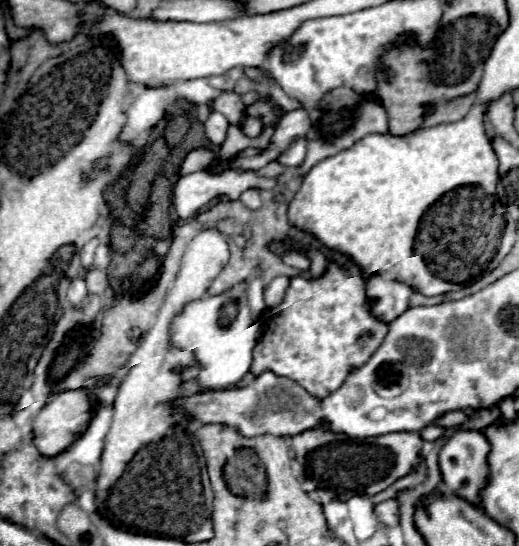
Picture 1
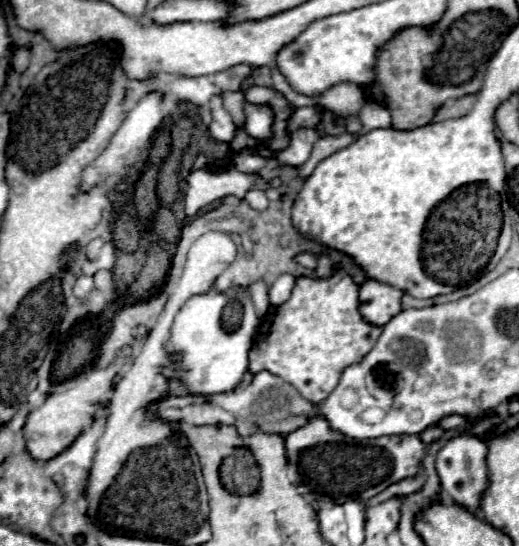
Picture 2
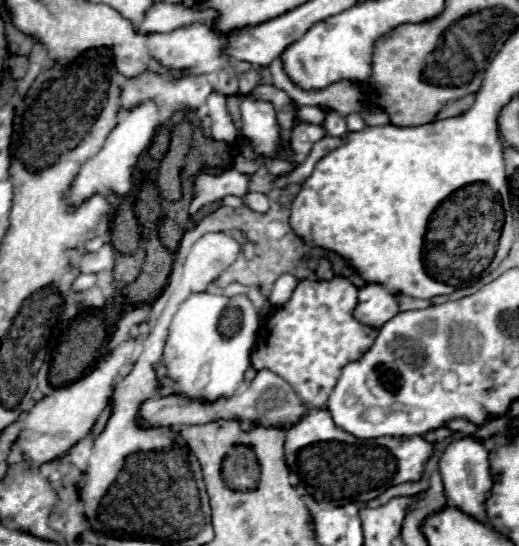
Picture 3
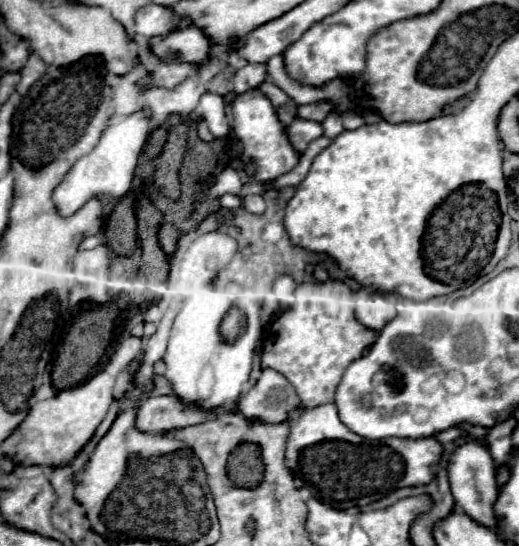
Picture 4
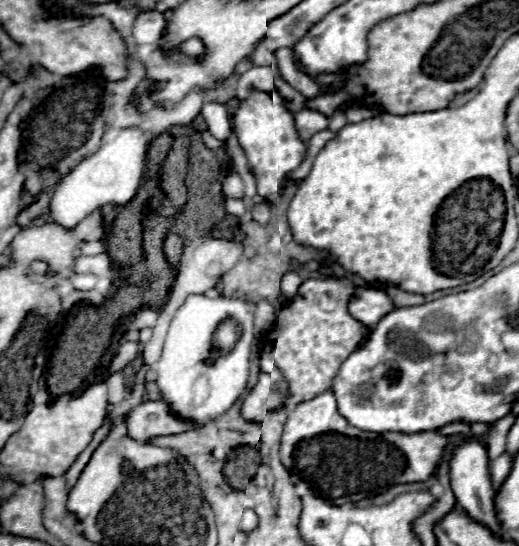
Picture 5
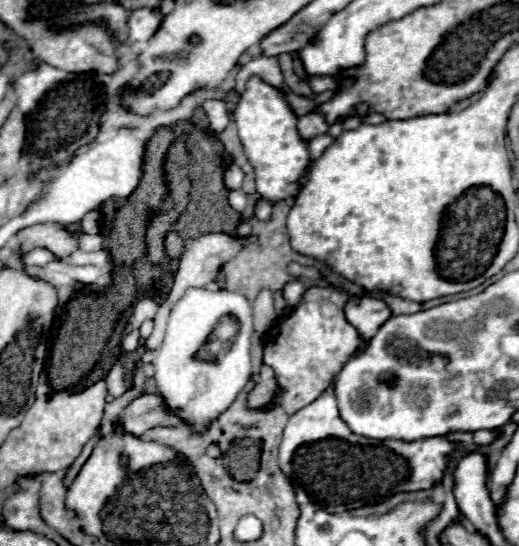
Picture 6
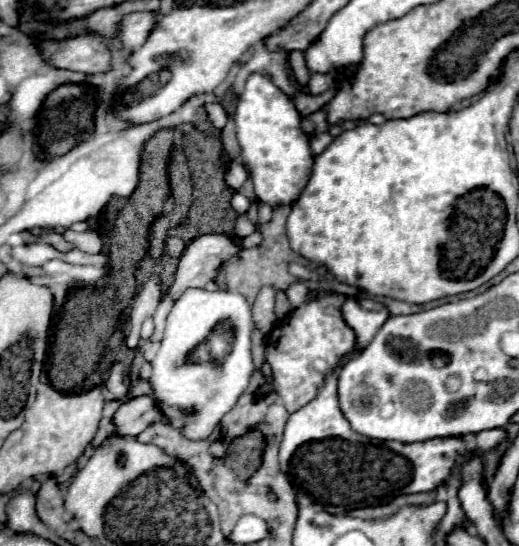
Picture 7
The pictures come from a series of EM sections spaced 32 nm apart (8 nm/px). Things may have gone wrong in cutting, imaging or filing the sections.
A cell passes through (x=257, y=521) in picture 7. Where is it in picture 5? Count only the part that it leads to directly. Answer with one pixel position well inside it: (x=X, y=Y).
(x=248, y=522)

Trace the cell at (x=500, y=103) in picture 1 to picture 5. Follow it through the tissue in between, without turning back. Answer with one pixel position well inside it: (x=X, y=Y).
(x=515, y=116)

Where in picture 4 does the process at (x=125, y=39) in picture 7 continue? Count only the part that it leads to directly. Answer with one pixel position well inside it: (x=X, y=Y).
(x=153, y=21)

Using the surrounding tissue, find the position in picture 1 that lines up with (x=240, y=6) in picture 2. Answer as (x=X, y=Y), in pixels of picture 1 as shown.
(x=235, y=8)

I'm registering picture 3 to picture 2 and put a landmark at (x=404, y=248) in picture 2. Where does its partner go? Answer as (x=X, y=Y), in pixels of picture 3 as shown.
(x=404, y=248)

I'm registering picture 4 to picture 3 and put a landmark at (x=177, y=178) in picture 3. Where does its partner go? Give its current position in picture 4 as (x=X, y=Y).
(x=173, y=178)

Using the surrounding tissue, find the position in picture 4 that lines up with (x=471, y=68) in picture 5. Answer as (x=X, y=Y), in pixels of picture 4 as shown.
(x=467, y=74)

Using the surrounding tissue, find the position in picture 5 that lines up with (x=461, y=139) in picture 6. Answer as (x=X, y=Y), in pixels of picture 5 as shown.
(x=461, y=133)

